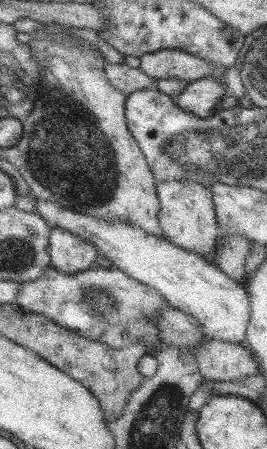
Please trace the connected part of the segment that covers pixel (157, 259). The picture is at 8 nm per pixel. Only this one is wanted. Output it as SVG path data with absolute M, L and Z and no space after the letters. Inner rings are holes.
M38 199L38 203L35 201L35 212L43 217L51 229L62 229L82 237L89 245L98 248L99 253L112 262L112 267L131 279L154 287L173 308L194 316L206 340L241 344L246 339L250 325L250 296L244 283L233 281L211 261L138 227L98 220L94 216L58 207L58 203Z

